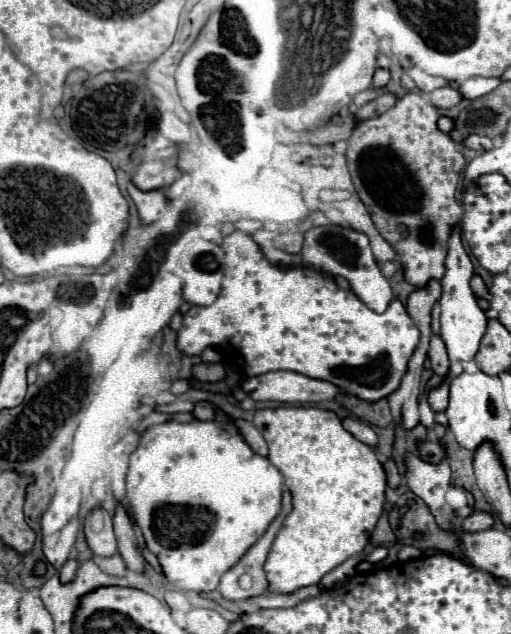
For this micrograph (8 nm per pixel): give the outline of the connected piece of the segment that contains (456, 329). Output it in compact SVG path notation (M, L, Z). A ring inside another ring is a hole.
M455 224L449 236L449 252L445 258L445 276L441 278L441 286L443 286L443 294L439 298L439 306L441 306L441 338L447 346L447 354L449 354L449 370L451 374L445 378L445 382L437 388L429 392L429 404L435 412L443 412L447 406L447 394L449 394L449 380L455 378L457 374L463 372L463 362L469 362L475 358L477 350L479 350L479 342L487 330L487 316L485 312L479 308L475 294L469 288L469 280L473 276L473 262L469 258L469 254L463 248L461 242L461 226Z

